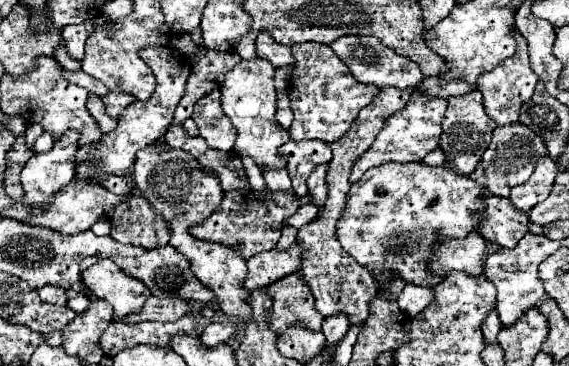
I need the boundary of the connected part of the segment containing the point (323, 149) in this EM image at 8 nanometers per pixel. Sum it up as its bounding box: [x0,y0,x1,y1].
[280,140,332,196]

